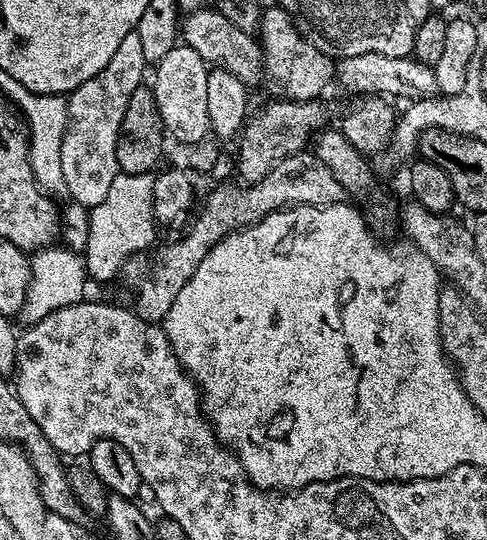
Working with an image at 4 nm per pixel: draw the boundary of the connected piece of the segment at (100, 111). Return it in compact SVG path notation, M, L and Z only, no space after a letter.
M132 31L123 37L119 49L115 49L115 57L107 61L107 69L91 77L91 81L83 81L83 85L68 96L69 128L63 137L61 160L65 191L72 202L92 209L107 197L111 181L119 174L117 138L125 120L125 110L135 89L142 86L145 69L147 62L139 33Z

